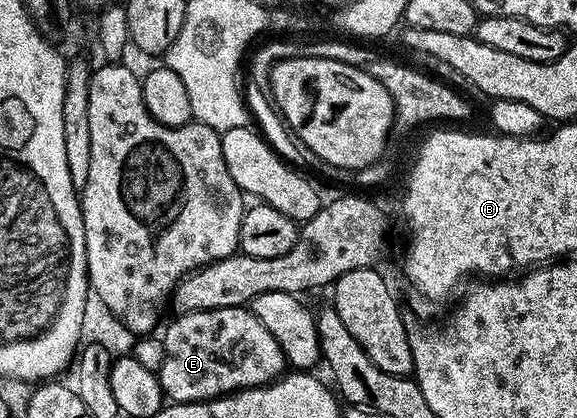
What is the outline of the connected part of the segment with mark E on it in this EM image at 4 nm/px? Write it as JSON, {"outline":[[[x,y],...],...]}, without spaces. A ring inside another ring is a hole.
{"outline":[[[248,308],[204,309],[172,319],[163,332],[165,358],[159,371],[161,392],[170,402],[216,401],[242,389],[260,389],[286,372],[281,344]]]}

